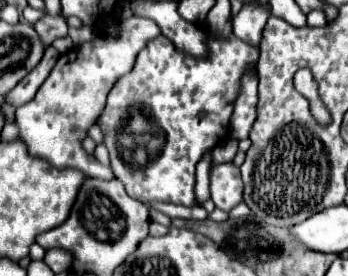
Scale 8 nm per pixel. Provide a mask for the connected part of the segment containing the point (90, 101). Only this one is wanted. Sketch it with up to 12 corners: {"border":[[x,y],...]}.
{"border":[[132,16],[62,54],[16,110],[34,158],[112,178],[82,140],[158,34]]}

